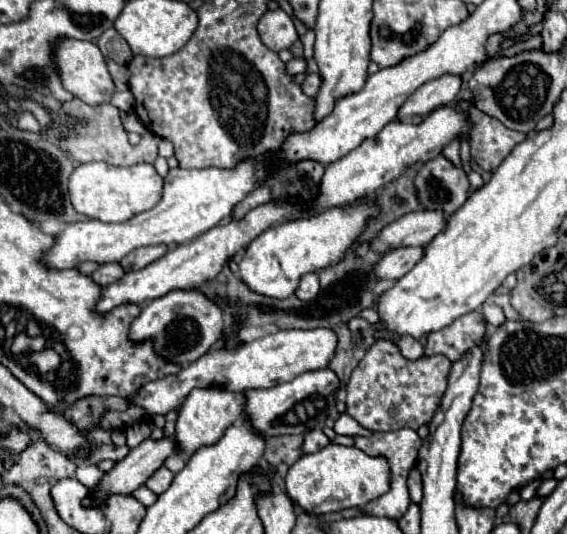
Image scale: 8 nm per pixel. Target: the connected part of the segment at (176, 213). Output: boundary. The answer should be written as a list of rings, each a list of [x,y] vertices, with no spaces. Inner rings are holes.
[[[257,159],[239,163],[235,169],[171,169],[165,177],[163,199],[149,211],[137,213],[123,223],[103,223],[99,219],[87,219],[67,223],[65,229],[55,237],[55,243],[43,255],[43,263],[49,269],[75,269],[83,261],[119,263],[127,253],[147,245],[183,245],[215,227],[221,219],[231,215],[231,209],[249,195],[257,183],[265,177],[265,169]]]

